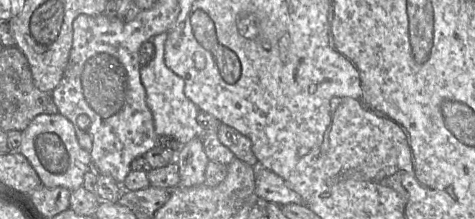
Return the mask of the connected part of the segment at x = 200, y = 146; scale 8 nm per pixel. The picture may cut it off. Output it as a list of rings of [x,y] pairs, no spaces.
[[[193,138],[177,151],[175,160],[179,166],[178,186],[193,187],[207,182],[206,167],[211,155],[203,138]]]

